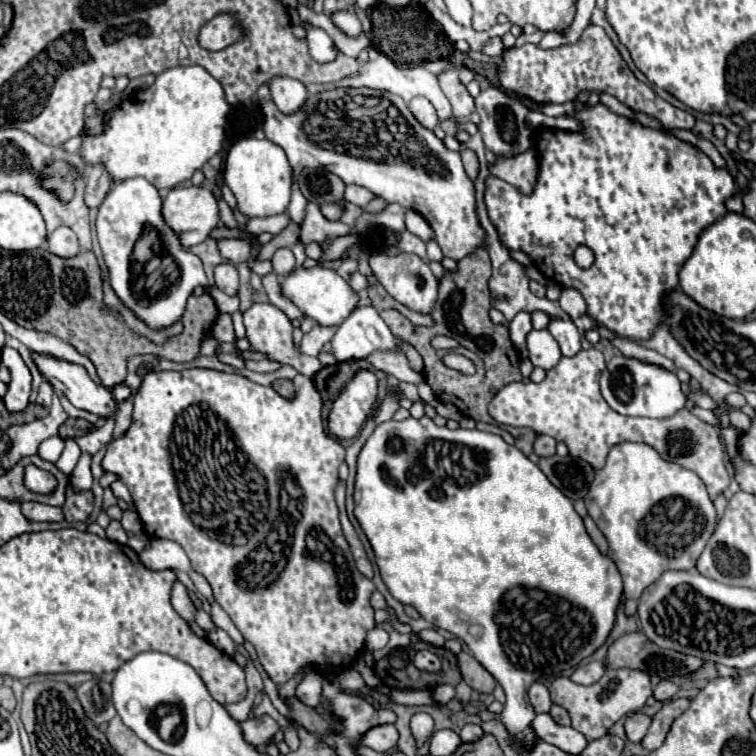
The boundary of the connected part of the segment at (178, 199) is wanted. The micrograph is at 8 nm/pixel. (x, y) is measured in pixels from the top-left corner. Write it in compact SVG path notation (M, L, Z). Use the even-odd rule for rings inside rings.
M174 187L162 201L162 219L176 231L182 247L192 247L218 225L218 203L206 187Z

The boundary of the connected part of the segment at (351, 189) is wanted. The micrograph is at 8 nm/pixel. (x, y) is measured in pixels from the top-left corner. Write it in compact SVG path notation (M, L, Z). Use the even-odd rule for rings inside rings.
M346 185L346 201L358 205L358 207L366 207L376 195L372 195L372 191L368 191L366 187L360 185Z

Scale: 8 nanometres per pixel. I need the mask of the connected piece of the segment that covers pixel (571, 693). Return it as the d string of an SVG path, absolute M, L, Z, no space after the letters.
M606 669L606 673L588 687L572 683L566 677L558 677L550 683L548 689L552 701L570 713L572 727L580 731L588 741L606 735L616 721L626 717L626 713L640 711L646 705L646 699L652 695L650 675L644 675L644 671L636 669Z

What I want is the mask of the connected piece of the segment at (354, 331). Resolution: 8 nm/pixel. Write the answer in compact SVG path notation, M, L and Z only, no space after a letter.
M374 305L358 307L332 337L336 361L364 359L378 349L394 349L394 335Z

